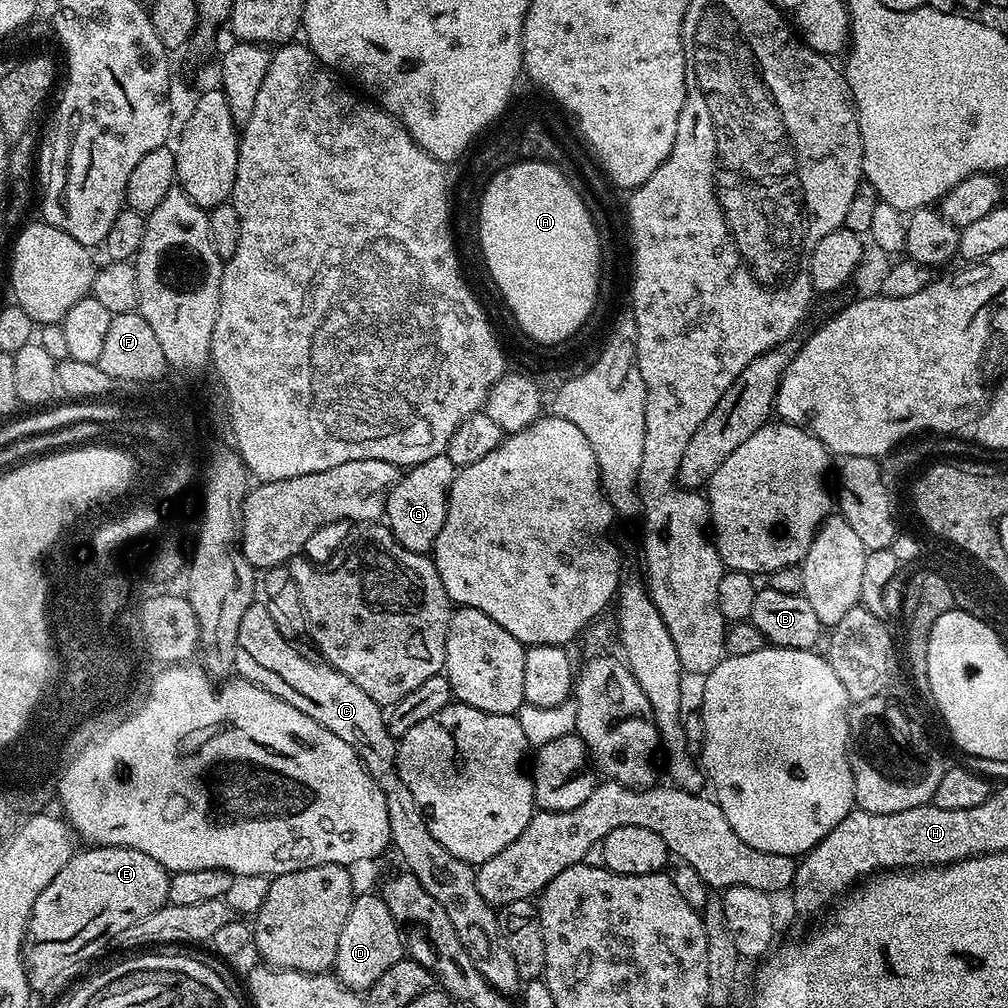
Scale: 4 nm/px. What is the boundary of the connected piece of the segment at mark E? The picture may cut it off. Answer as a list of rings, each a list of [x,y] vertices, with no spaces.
[[[90,846],[73,853],[70,862],[54,876],[32,907],[22,954],[31,991],[44,994],[50,984],[68,968],[96,955],[122,930],[145,920],[168,903],[170,874],[148,854],[128,847]]]

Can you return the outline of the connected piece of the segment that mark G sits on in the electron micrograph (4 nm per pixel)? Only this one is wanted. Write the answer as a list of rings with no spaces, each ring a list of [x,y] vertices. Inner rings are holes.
[[[447,454],[426,458],[426,462],[413,464],[407,469],[396,484],[388,490],[382,516],[396,541],[406,546],[406,550],[431,553],[432,548],[436,545],[438,534],[442,534],[442,526],[446,522],[448,491],[457,471],[456,464],[450,462]]]

